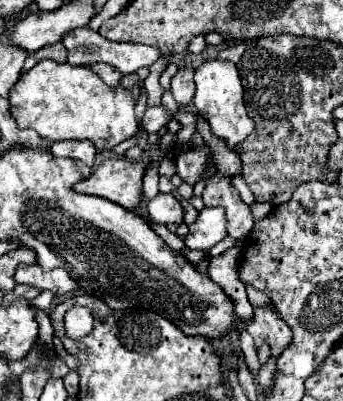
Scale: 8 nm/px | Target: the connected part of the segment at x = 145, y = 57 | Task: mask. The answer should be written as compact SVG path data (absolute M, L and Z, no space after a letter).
M87 26L67 32L61 42L69 52L69 64L91 66L95 62L107 62L121 74L131 74L143 66L151 66L161 56L153 46L111 42Z

